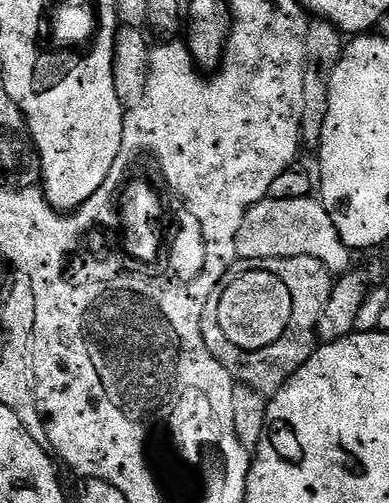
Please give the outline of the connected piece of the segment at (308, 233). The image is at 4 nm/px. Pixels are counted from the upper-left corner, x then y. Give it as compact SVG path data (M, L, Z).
M311 195L289 200L271 198L260 200L240 219L234 243L236 255L241 261L244 259L259 262L270 258L305 256L318 258L333 274L343 273L346 268L344 265L346 249L336 227L332 225L332 218L319 199Z

